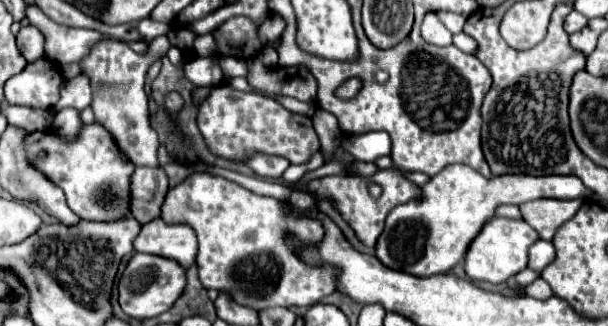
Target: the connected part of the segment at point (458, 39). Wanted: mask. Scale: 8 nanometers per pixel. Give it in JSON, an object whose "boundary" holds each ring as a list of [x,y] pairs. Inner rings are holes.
{"boundary":[[[460,32],[460,34],[454,34],[454,46],[456,48],[460,48],[462,52],[466,52],[466,54],[476,54],[476,40],[474,38],[470,38],[468,34],[464,34],[464,32]]]}

